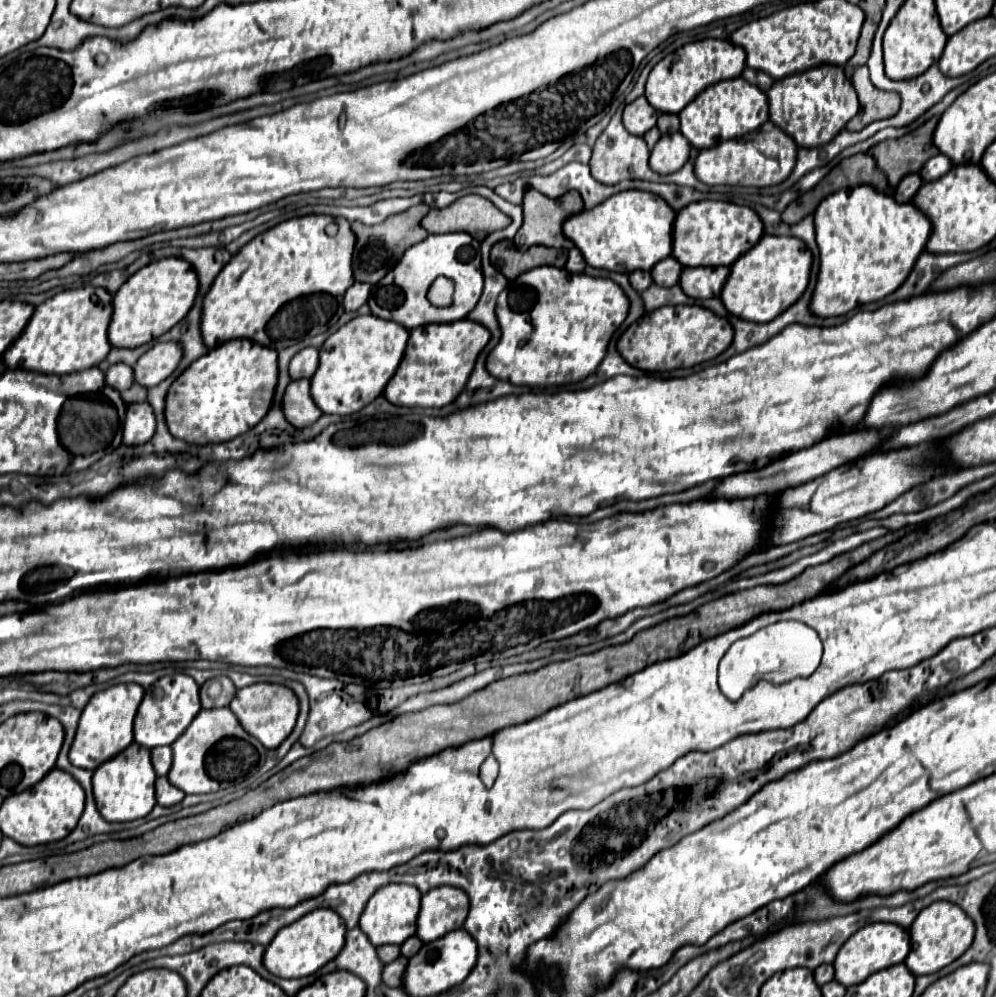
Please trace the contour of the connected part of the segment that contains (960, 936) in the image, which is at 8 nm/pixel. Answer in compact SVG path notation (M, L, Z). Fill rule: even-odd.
M933 902L927 908L923 908L919 916L913 920L913 924L909 926L909 936L911 952L905 958L905 966L913 976L923 976L933 974L957 960L971 946L975 936L975 924L969 916L965 916L965 912L961 912L961 908L957 908L957 904Z

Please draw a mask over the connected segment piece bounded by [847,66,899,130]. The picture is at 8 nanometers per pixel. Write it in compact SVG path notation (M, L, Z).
M861 66L861 68L855 70L853 86L855 86L857 94L859 94L861 110L853 120L849 120L847 130L861 130L871 122L891 118L891 116L897 114L897 110L899 110L899 94L875 88L871 84L871 80L869 80L867 66Z

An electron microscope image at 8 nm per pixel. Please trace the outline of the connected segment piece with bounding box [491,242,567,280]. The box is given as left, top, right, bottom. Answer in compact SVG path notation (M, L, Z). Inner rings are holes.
M499 242L495 250L491 250L491 264L509 280L515 280L521 272L535 266L563 266L565 260L567 254L557 248L529 248L527 252L521 252L509 242Z

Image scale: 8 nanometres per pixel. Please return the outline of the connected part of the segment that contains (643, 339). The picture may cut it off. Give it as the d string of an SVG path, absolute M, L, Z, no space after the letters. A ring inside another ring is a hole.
M661 306L645 312L617 340L617 350L629 366L643 372L689 368L719 356L733 340L733 328L721 316L701 306Z

